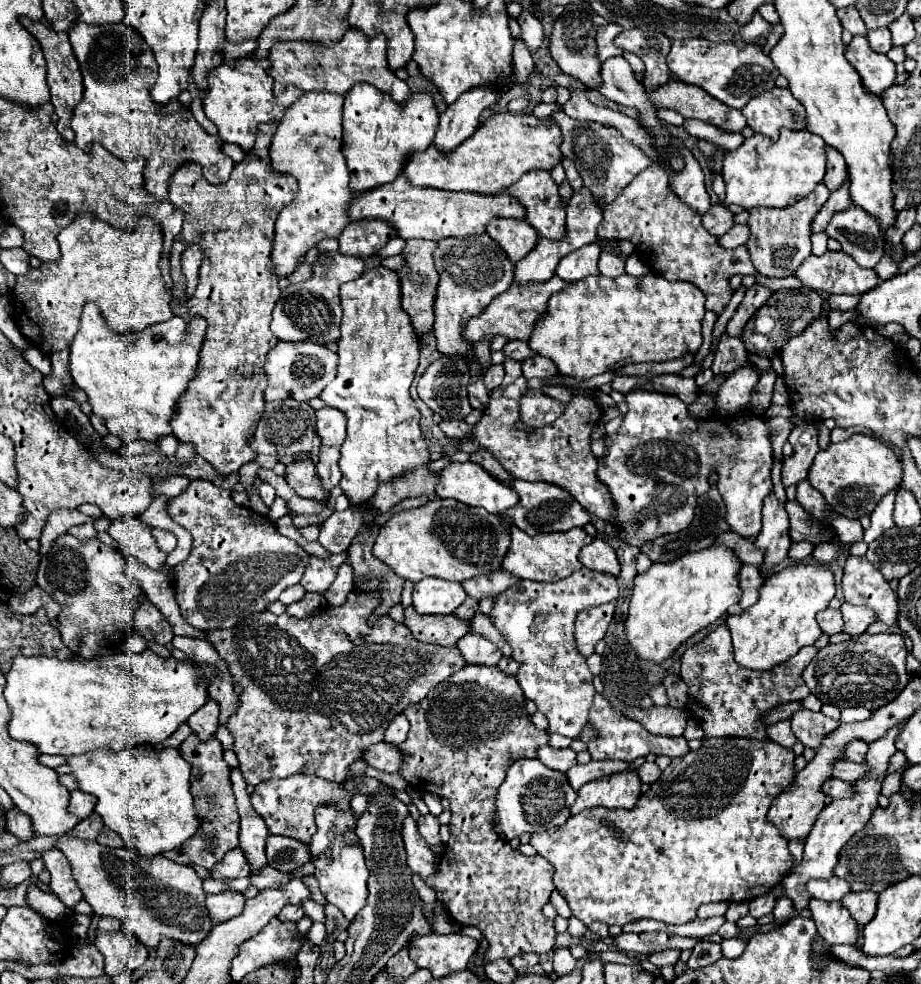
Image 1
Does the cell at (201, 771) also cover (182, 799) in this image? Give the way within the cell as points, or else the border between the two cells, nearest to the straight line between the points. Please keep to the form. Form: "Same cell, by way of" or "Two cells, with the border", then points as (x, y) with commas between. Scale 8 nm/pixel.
Two cells, with the border (190, 838), (198, 831), (202, 817), (198, 814), (192, 793), (190, 792), (191, 764), (180, 754), (179, 749)

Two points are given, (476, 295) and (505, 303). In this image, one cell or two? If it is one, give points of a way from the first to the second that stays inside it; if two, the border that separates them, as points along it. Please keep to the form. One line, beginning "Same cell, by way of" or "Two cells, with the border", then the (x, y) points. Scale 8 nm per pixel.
Two cells, with the border (492, 339), (484, 338), (475, 343), (464, 336), (464, 330), (471, 319), (480, 316), (492, 300), (506, 292), (514, 283)

